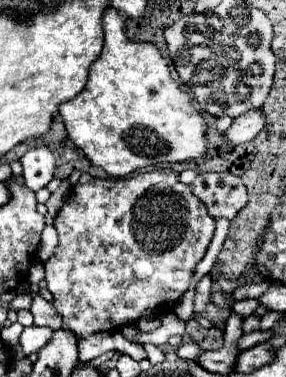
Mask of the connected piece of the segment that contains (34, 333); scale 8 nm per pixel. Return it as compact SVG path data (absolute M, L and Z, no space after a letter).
M35 325L25 327L25 331L21 333L21 339L19 339L23 353L25 355L37 353L41 347L45 347L51 341L53 333L55 333L55 329L51 329L51 327L35 327Z

